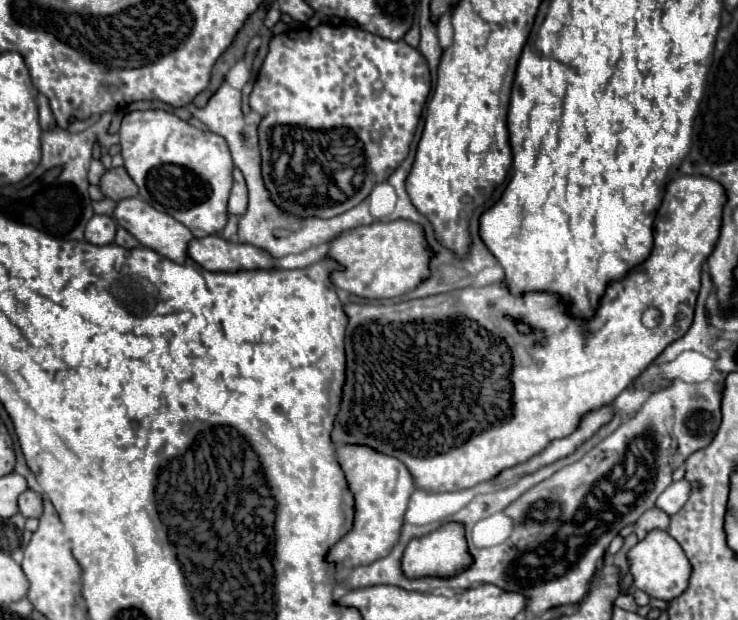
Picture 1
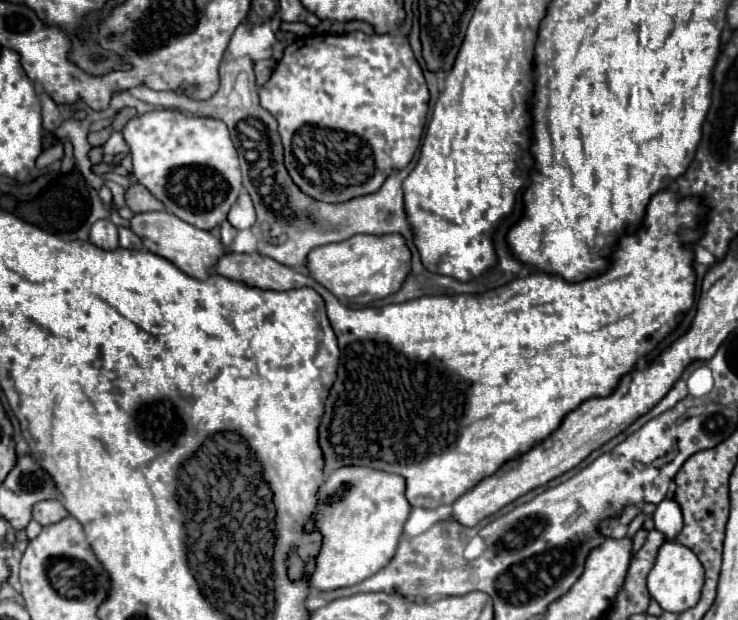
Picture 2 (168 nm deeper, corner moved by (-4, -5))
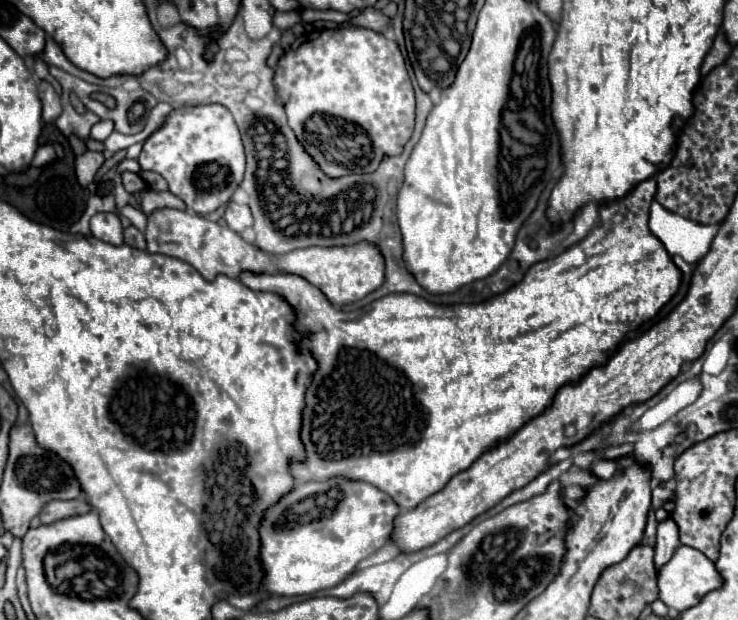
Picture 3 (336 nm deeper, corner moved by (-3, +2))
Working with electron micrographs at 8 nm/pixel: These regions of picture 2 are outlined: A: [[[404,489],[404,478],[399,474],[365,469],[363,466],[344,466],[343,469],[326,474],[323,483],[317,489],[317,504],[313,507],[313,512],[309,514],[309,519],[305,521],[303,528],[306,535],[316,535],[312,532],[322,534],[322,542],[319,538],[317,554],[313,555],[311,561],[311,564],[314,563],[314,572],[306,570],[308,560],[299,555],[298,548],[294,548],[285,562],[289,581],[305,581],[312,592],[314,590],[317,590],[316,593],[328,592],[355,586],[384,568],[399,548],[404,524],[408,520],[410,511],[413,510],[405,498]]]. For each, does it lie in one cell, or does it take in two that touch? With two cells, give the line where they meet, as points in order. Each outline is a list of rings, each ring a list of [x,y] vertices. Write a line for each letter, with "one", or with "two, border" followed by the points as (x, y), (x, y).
A: one

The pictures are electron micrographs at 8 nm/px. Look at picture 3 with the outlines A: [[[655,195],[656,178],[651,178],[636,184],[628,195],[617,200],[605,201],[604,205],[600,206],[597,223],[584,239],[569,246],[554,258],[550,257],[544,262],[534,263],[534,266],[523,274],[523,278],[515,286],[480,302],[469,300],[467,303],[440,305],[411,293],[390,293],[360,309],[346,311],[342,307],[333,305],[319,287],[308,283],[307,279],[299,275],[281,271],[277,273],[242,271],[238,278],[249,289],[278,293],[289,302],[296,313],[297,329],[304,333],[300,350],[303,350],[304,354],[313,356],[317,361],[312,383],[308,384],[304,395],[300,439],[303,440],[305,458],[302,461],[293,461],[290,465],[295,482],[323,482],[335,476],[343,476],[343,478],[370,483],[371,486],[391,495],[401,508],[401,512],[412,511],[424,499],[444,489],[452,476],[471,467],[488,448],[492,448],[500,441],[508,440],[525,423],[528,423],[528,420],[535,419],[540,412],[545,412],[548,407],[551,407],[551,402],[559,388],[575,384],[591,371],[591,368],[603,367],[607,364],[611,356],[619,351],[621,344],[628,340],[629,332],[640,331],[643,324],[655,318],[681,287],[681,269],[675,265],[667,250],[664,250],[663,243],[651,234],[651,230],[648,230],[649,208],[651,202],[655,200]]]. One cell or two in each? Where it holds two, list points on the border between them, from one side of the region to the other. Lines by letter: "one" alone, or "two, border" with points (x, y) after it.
A: one

